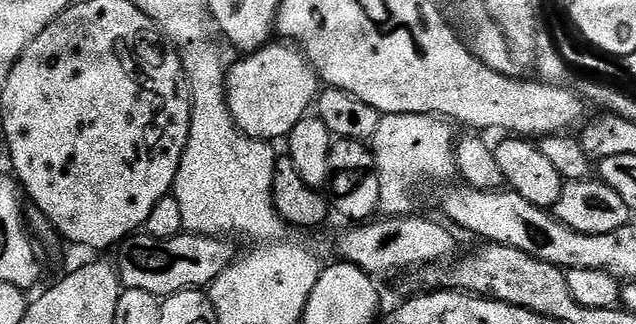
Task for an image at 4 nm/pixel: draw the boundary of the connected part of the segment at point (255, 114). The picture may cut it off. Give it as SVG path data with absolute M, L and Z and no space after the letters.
M275 41L260 51L246 54L240 63L230 64L227 73L227 104L236 127L251 139L264 141L286 140L291 131L301 120L308 118L319 98L321 80L310 61L303 52L294 45L283 41Z

